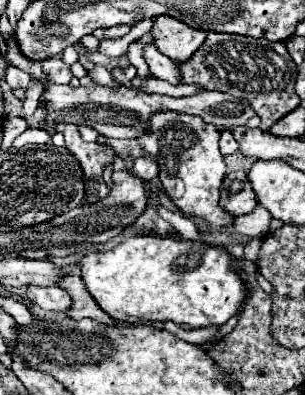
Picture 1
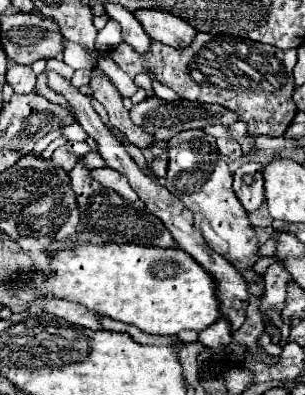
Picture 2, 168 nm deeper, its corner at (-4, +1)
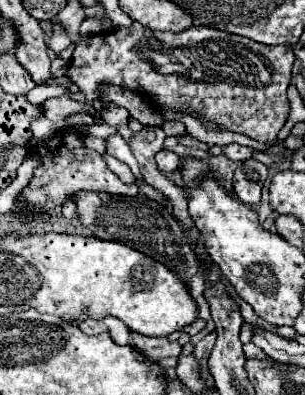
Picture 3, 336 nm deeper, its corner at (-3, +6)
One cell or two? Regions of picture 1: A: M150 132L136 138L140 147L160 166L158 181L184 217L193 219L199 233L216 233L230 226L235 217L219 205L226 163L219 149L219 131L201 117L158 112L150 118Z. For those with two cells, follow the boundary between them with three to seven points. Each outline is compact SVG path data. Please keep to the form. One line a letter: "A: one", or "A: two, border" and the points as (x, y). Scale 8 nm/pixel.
A: one

